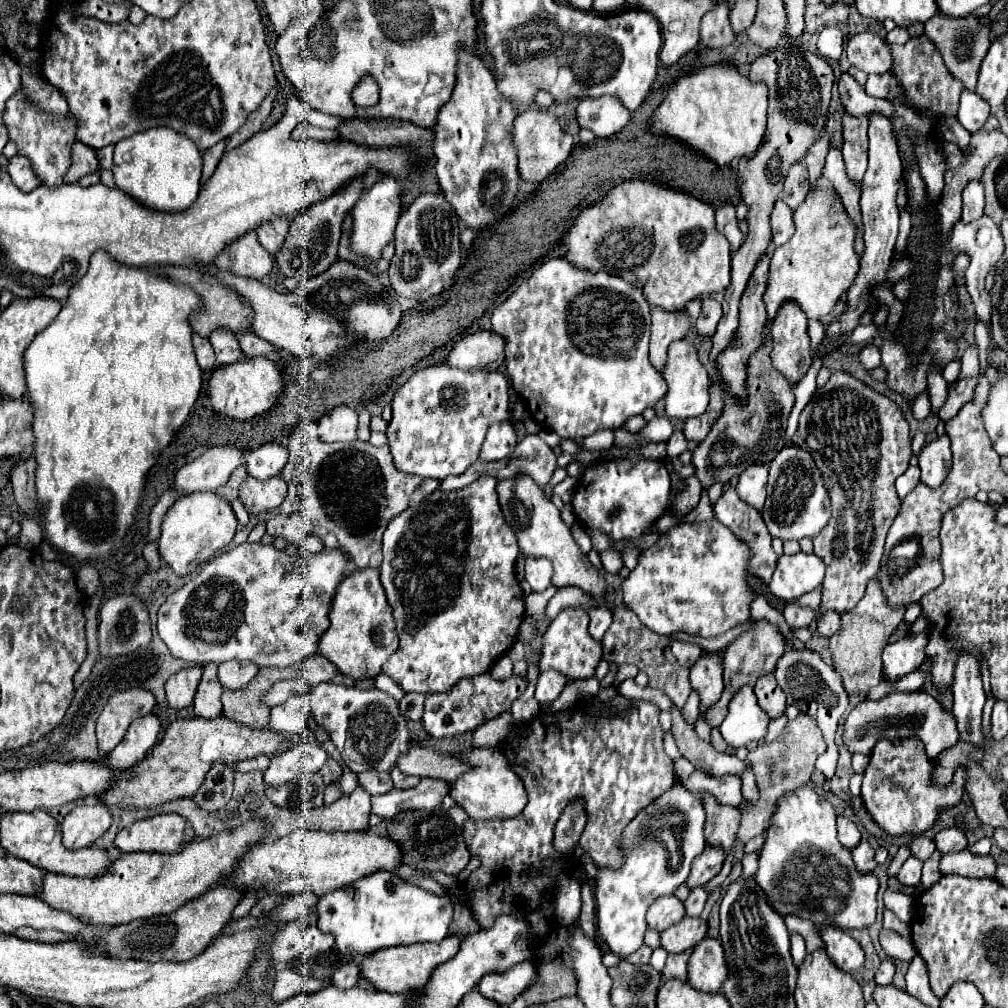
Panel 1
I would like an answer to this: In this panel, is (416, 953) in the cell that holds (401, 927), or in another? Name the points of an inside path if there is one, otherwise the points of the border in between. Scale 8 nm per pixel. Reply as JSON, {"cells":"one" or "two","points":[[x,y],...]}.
{"cells":"two","points":[[354,957],[356,955],[369,955],[370,953],[380,950],[381,948],[408,946],[411,944],[429,942],[441,943],[448,935],[450,935]]}

